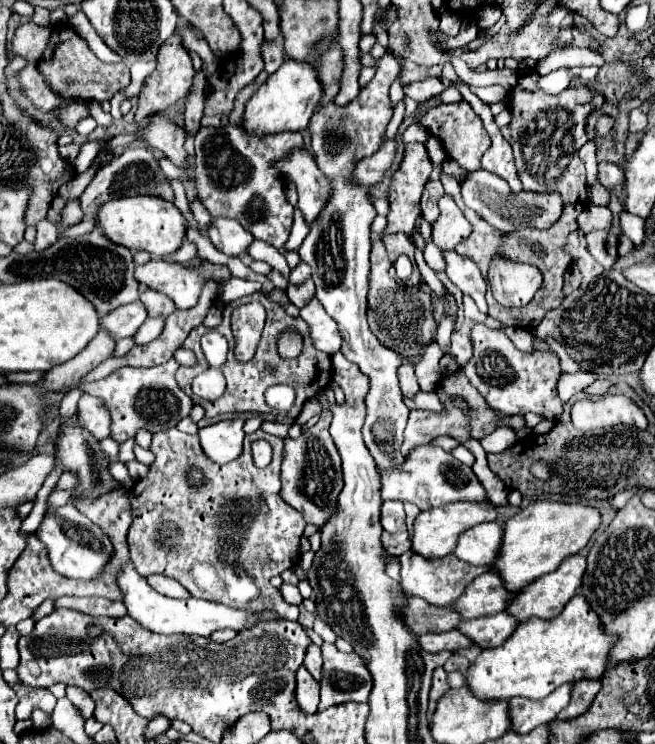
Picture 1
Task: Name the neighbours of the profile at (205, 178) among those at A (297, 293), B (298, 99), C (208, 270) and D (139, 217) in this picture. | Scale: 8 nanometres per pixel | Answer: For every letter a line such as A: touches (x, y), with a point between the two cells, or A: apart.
A: apart
B: touches (266, 134)
C: apart
D: apart

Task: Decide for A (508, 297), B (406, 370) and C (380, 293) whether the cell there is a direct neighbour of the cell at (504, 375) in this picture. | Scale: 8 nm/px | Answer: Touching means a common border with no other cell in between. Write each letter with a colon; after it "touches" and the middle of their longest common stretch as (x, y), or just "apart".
A: apart
B: apart
C: apart

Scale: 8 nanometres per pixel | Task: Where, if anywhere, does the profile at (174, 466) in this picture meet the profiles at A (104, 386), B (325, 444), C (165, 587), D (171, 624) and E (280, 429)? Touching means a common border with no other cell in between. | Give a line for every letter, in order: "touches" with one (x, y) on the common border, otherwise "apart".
A: touches (164, 430)
B: touches (281, 487)
C: touches (173, 579)
D: touches (235, 607)
E: touches (271, 433)

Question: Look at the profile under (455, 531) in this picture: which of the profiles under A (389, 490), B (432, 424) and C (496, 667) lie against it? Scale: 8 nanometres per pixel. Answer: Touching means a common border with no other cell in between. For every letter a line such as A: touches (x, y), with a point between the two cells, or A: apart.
A: touches (454, 502)
B: apart
C: apart

